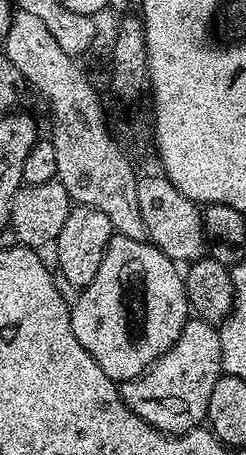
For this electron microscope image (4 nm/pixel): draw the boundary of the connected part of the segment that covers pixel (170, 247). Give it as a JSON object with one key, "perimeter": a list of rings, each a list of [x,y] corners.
{"perimeter":[[[164,174],[142,175],[138,179],[139,208],[147,222],[149,242],[153,243],[167,259],[174,262],[192,262],[201,259],[207,252],[205,221],[202,209],[187,198]]]}

